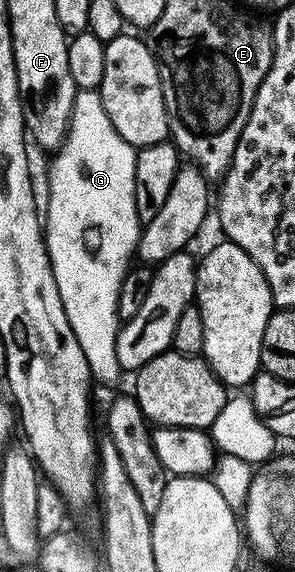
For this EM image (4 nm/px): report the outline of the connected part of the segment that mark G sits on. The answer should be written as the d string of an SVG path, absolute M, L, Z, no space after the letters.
M77 90L68 135L60 150L51 156L44 242L48 244L54 281L58 281L62 309L66 309L70 329L74 329L74 337L78 337L78 345L82 345L82 353L86 353L90 373L97 384L116 383L122 376L116 348L116 335L122 326L118 313L118 293L130 270L136 253L136 242L139 241L142 230L138 209L134 205L136 153L137 148L122 141L122 137L118 137L118 129L110 125L110 117L106 117L99 90Z

